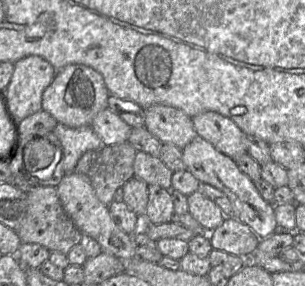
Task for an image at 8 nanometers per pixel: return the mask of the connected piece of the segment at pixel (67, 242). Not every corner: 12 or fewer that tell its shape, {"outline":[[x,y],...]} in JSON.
{"outline":[[54,186],[31,187],[16,232],[68,254],[82,233],[61,206]]}

